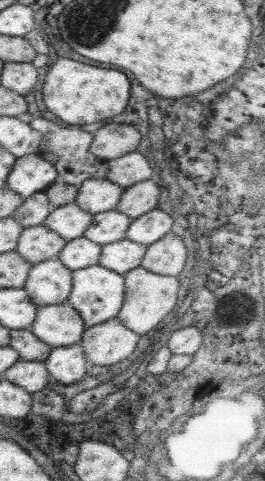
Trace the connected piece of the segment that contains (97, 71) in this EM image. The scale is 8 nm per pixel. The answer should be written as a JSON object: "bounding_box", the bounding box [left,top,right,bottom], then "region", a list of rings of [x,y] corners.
{"bounding_box":[37,58,131,127],"region":[[[57,58],[45,76],[41,93],[43,96],[37,100],[45,100],[48,110],[63,122],[79,127],[121,114],[131,96],[129,92],[129,78],[119,70],[95,68],[77,60]]]}

